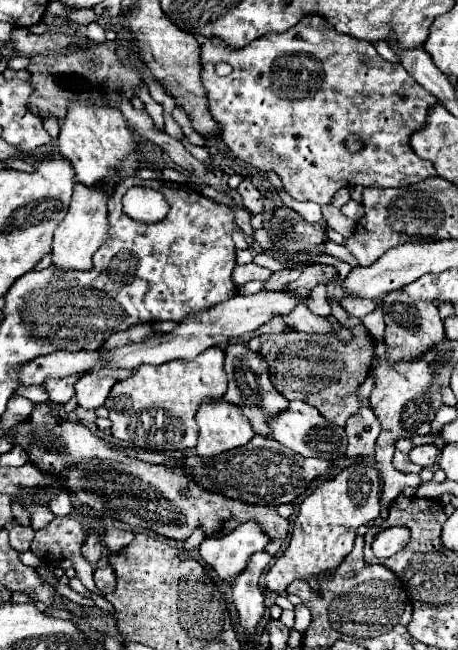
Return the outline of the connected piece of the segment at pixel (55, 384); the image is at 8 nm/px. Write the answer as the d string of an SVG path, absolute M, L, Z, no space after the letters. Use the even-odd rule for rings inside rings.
M68 375L68 377L62 377L62 379L48 379L44 383L44 387L50 395L50 401L58 403L58 405L68 403L74 397L74 383L78 379L80 379L80 375Z

